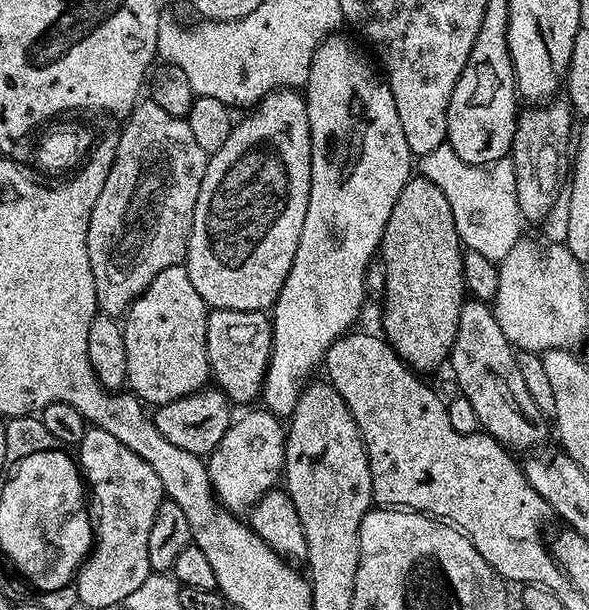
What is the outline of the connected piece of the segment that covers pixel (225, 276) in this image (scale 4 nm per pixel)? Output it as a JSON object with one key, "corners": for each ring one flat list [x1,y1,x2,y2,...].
{"corners":[[296,89,271,91,251,113,245,114,241,124,233,126,222,149,208,157,198,205,194,205,194,225,188,242,186,266,190,281,194,281,194,289,198,289,209,308,217,311,268,311,275,304,290,273,290,265,294,265,298,237,302,237,302,221,306,221,306,205,310,201,311,160,306,101]]}

